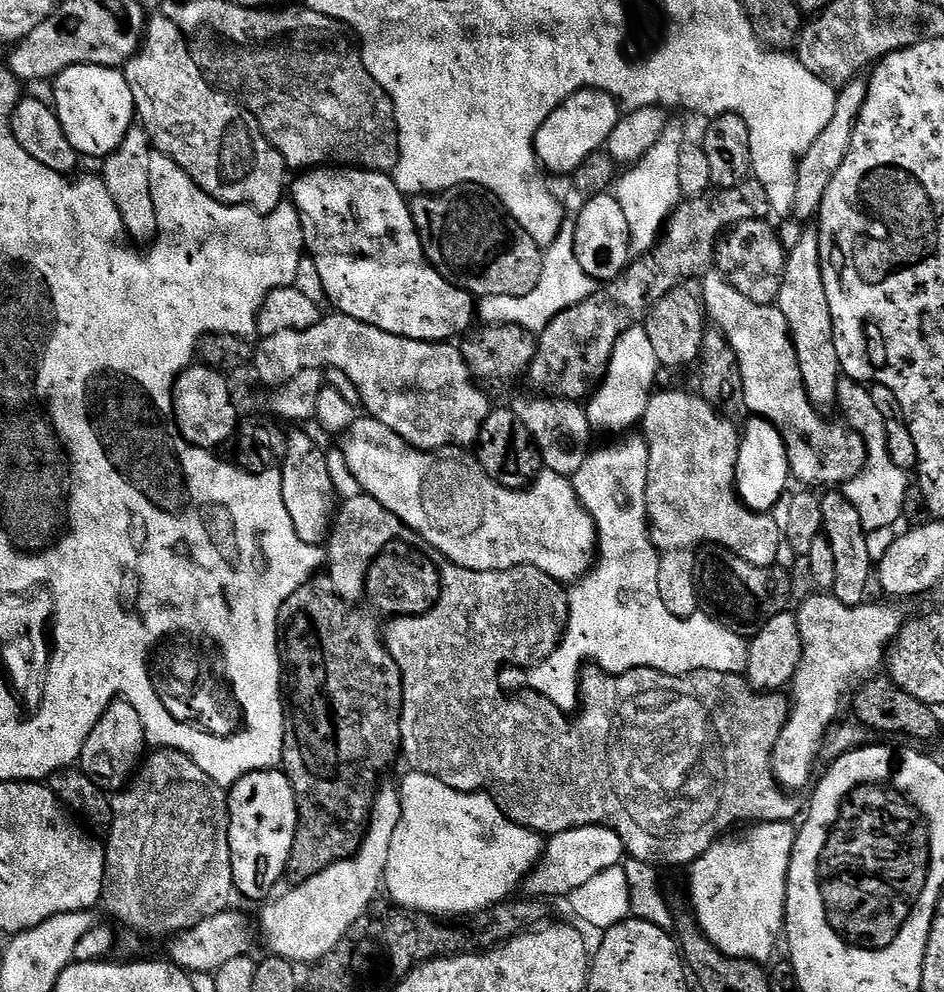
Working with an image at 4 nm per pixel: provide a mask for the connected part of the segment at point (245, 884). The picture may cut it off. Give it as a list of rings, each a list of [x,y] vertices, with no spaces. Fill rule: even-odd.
[[[271,770],[246,774],[230,788],[228,792],[228,837],[232,851],[232,882],[237,893],[240,892],[248,900],[269,899],[268,888],[272,888],[281,879],[285,879],[288,871],[290,850],[296,837],[296,795],[288,780],[287,772]]]

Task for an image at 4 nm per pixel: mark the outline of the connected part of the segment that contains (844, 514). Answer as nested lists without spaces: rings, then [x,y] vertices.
[[[836,490],[820,498],[823,533],[832,548],[835,564],[835,583],[832,595],[842,604],[854,607],[865,603],[870,578],[874,576],[874,556],[870,552],[868,533],[862,526],[858,510],[843,491]]]

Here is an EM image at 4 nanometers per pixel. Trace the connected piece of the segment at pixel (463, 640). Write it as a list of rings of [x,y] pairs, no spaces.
[[[455,564],[453,568],[446,570],[446,577],[444,579],[444,600],[440,600],[440,608],[436,608],[436,612],[432,612],[432,616],[426,614],[411,616],[404,616],[401,620],[393,622],[389,628],[386,628],[386,643],[388,645],[388,652],[394,658],[394,662],[398,666],[398,670],[402,674],[402,714],[400,715],[400,729],[402,730],[402,756],[403,759],[408,759],[409,769],[421,772],[423,776],[432,776],[435,780],[440,780],[447,788],[453,788],[459,792],[487,792],[491,796],[494,803],[499,806],[505,814],[513,820],[518,826],[529,828],[531,832],[539,832],[541,837],[551,838],[562,834],[566,830],[574,830],[582,826],[602,826],[614,830],[618,834],[618,838],[622,838],[624,843],[625,853],[631,859],[641,860],[653,866],[661,866],[660,864],[684,864],[690,866],[693,864],[701,854],[712,844],[717,843],[725,835],[724,832],[727,828],[732,828],[735,824],[740,824],[743,820],[752,820],[748,822],[763,822],[766,824],[778,824],[781,822],[795,821],[801,815],[802,804],[795,800],[795,795],[789,794],[778,783],[772,773],[772,751],[774,750],[775,743],[779,739],[780,731],[783,730],[785,721],[789,716],[790,704],[787,699],[784,700],[780,694],[773,694],[768,690],[757,690],[748,683],[743,675],[735,672],[719,672],[718,670],[706,670],[704,672],[691,672],[685,676],[669,676],[665,672],[659,672],[653,668],[636,668],[629,672],[621,672],[619,674],[609,674],[603,672],[598,666],[588,666],[583,669],[580,678],[580,699],[578,701],[578,711],[576,717],[572,721],[568,721],[563,711],[554,706],[554,702],[550,702],[545,696],[540,695],[539,692],[529,691],[527,693],[528,700],[515,700],[512,696],[507,696],[506,693],[500,689],[500,667],[503,664],[524,664],[523,666],[531,665],[533,662],[545,660],[549,654],[555,650],[556,645],[560,643],[564,635],[564,625],[568,623],[568,595],[566,588],[561,581],[554,579],[553,576],[548,576],[542,570],[538,570],[532,564],[523,564],[522,566],[514,566],[507,568],[501,572],[475,572],[474,570],[466,570],[462,566]]]

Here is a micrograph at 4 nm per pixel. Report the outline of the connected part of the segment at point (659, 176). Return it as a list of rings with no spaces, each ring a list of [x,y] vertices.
[[[674,122],[669,123],[658,142],[641,160],[631,165],[628,172],[619,177],[614,184],[614,195],[626,214],[628,239],[637,253],[651,250],[660,238],[660,233],[669,216],[681,203],[680,196],[680,151],[684,148],[684,132]]]

